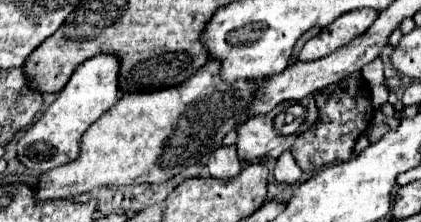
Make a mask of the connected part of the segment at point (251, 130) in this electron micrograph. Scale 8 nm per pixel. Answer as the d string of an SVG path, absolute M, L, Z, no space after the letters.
M274 112L260 116L260 118L250 118L248 122L244 122L238 130L238 140L236 140L236 148L238 148L238 158L240 160L256 160L256 158L266 158L270 156L268 152L268 144L276 138L276 142L292 142L295 141L294 136L280 136L274 130Z

